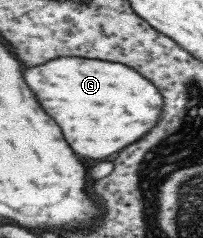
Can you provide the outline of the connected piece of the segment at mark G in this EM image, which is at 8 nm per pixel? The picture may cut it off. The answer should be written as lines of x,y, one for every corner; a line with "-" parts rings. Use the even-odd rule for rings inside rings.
54,58
22,72
42,110
60,126
66,144
84,158
104,160
142,138
160,118
162,96
138,72
118,62

